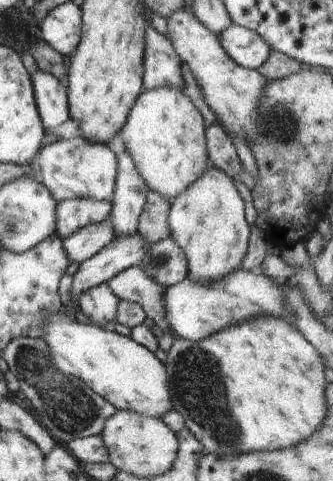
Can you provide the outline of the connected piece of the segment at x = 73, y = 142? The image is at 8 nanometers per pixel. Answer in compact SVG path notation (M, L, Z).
M82 135L78 137L73 137L67 140L60 140L53 144L48 144L46 146L42 146L40 149L40 155L38 155L38 165L40 166L40 175L39 179L41 182L46 186L46 189L50 191L50 195L56 201L62 201L63 199L68 199L70 196L74 198L88 198L88 199L95 199L95 200L102 200L102 201L111 201L114 195L114 189L116 185L116 175L118 169L118 162L117 157L108 149L104 144L94 143L94 141L88 141L88 139L84 139Z

